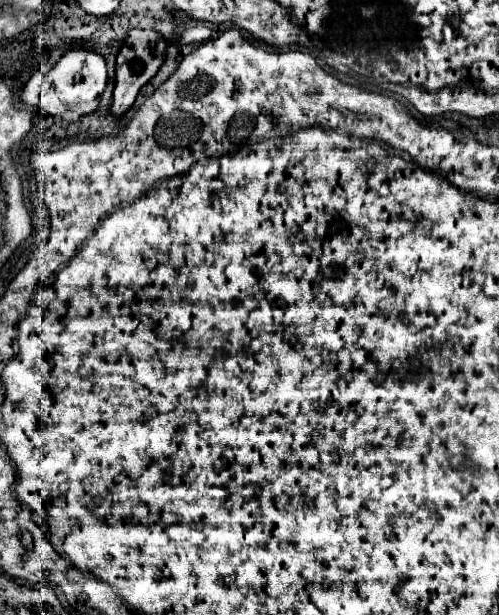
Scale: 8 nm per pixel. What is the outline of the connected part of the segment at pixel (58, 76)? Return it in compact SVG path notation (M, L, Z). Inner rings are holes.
M72 47L66 49L62 53L62 57L54 63L54 67L44 75L40 70L36 71L36 75L26 83L20 99L26 105L40 107L54 115L60 117L64 121L78 121L84 113L92 113L98 107L98 97L100 93L106 89L108 83L108 71L106 71L106 61L104 55L100 55L98 51L92 49L84 49L84 47ZM42 85L42 91L40 87Z

